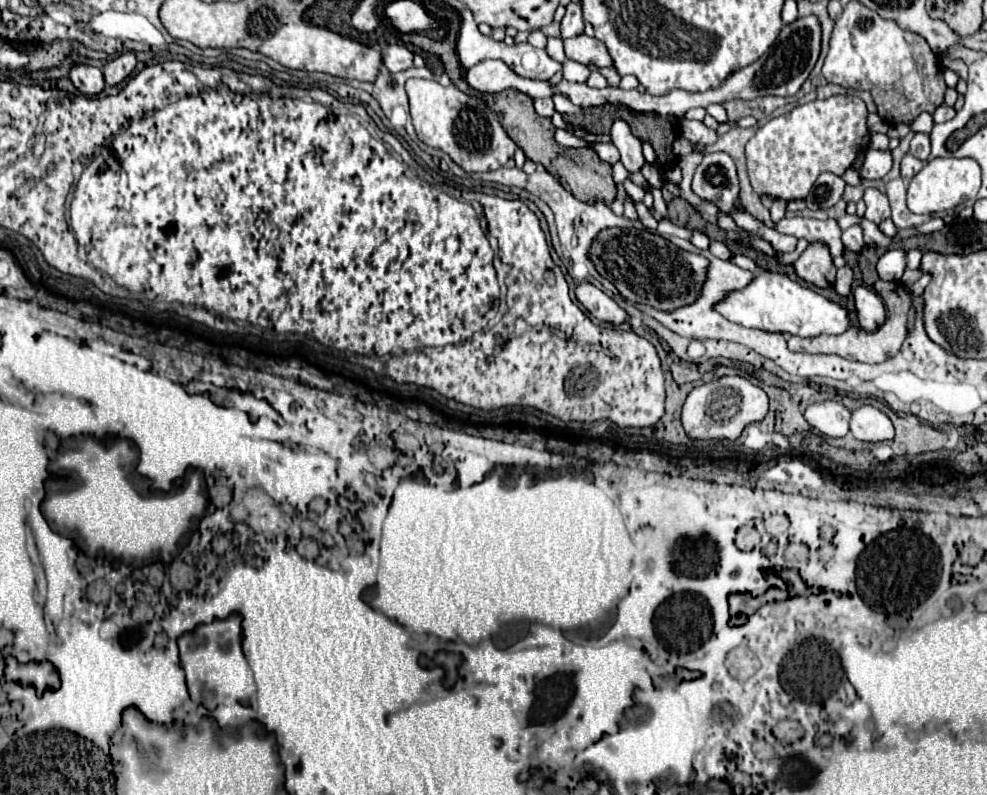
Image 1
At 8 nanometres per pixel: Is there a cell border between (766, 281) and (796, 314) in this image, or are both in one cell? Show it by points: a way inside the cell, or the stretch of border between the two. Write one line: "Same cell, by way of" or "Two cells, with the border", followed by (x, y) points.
Same cell, by way of (772, 303)

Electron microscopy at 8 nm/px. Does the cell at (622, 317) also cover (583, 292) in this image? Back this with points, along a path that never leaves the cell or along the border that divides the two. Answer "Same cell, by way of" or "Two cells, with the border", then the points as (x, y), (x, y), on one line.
Same cell, by way of (600, 297), (592, 299)

